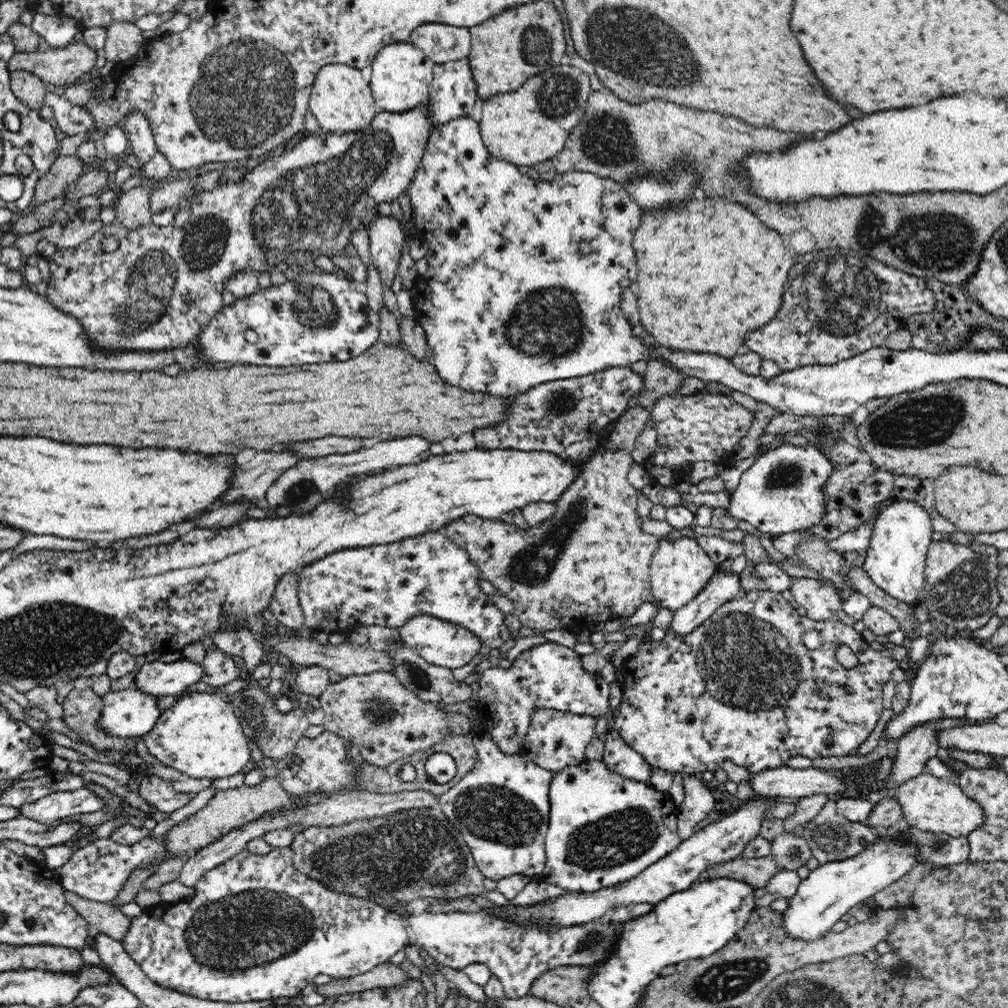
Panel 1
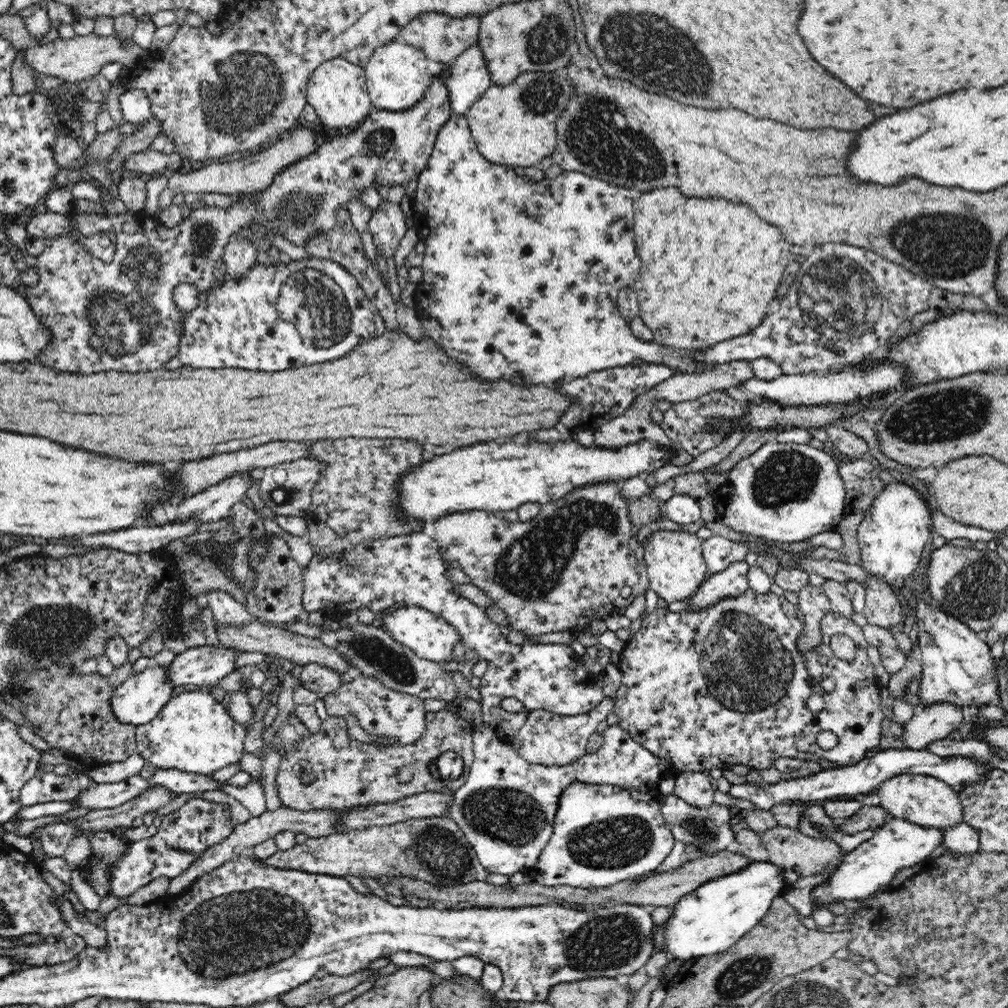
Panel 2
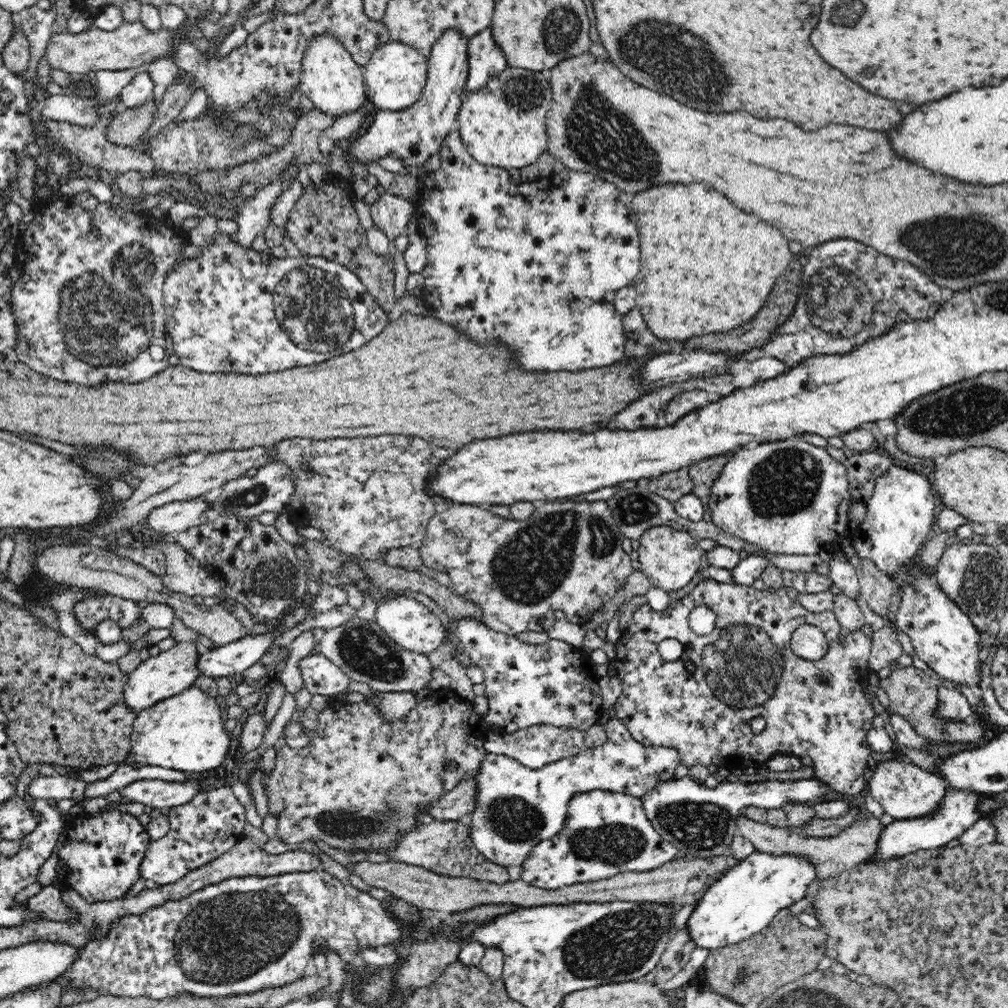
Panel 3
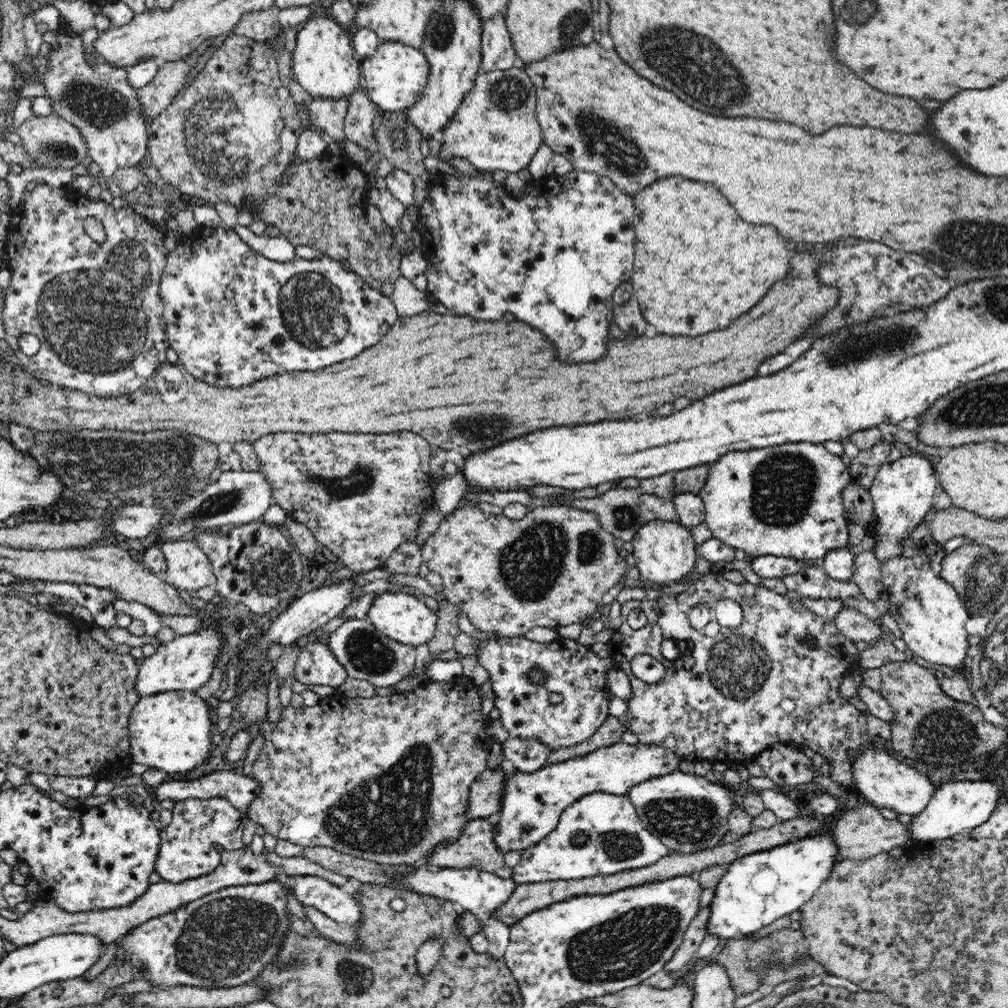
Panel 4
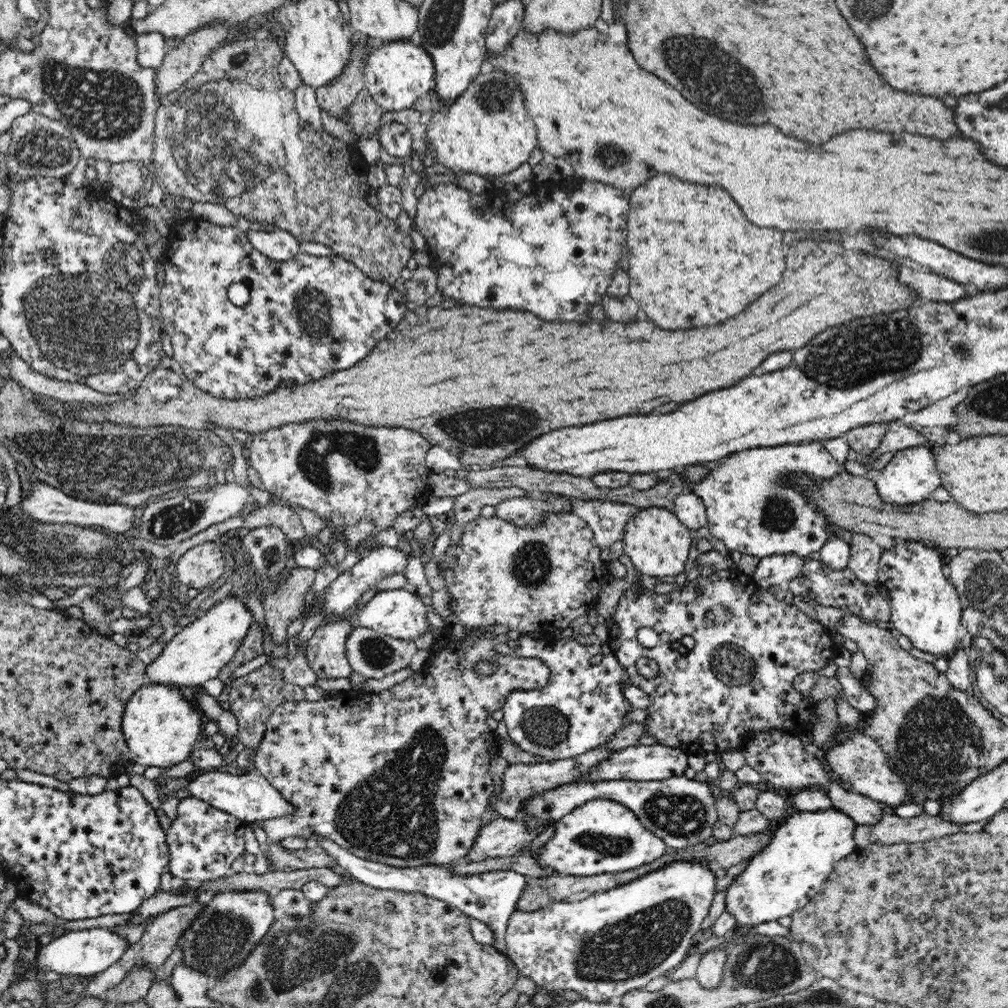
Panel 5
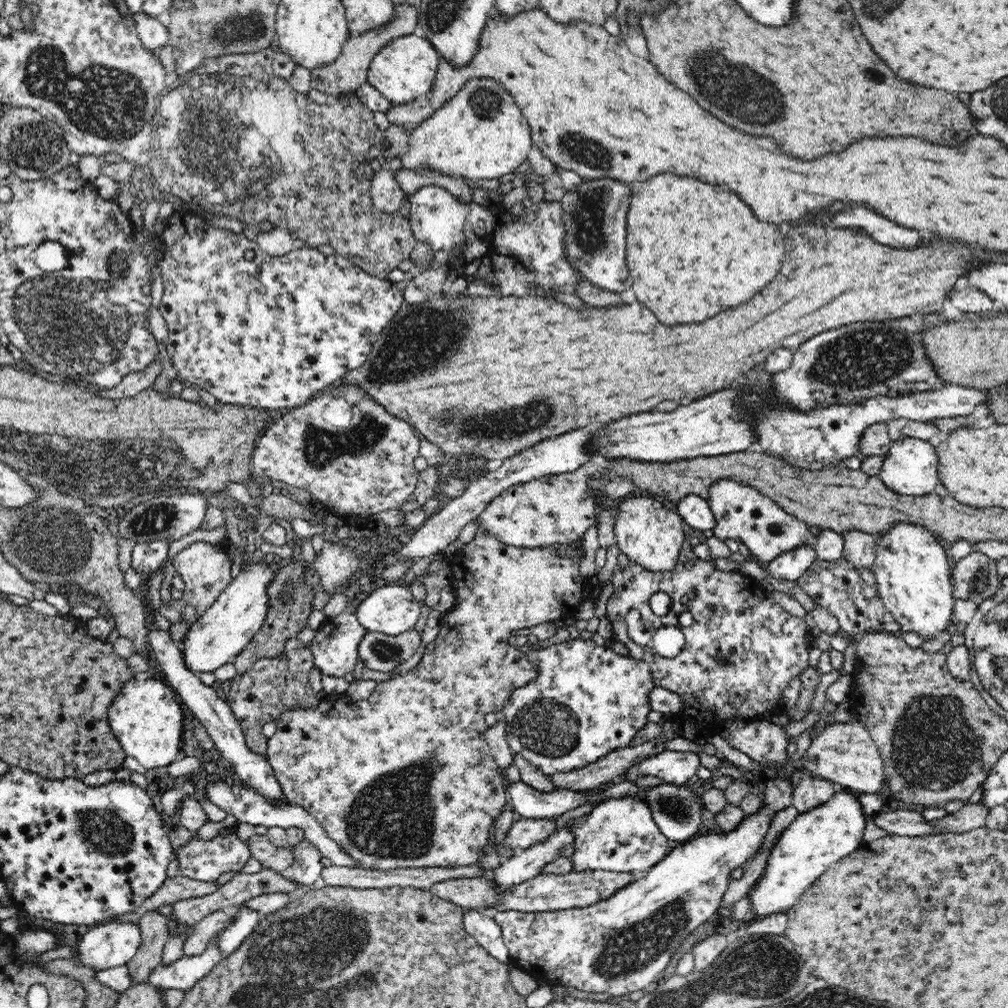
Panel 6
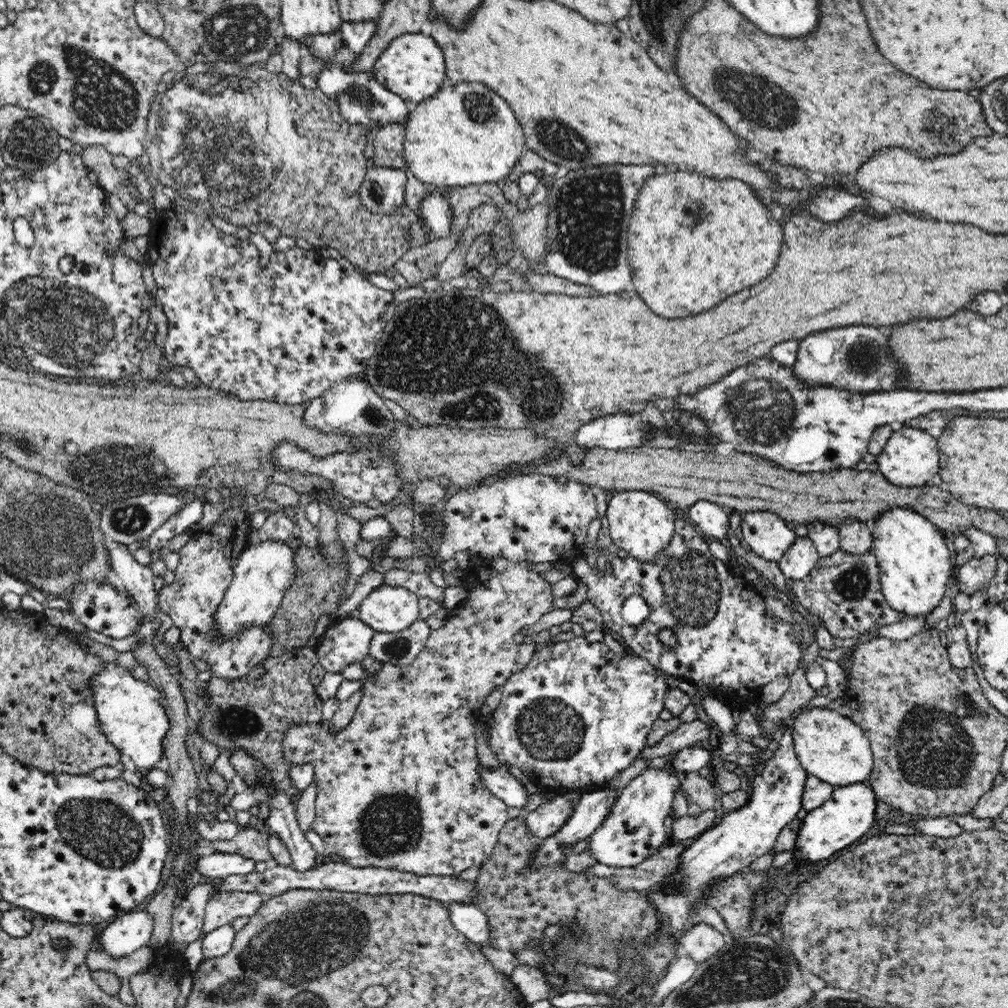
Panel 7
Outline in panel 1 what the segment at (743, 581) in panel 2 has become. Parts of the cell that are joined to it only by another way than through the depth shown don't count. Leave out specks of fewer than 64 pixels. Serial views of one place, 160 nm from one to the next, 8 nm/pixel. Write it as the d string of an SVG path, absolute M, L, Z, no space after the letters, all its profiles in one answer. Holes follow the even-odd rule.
M720 571L706 584L706 589L701 594L673 612L673 620L668 630L680 637L686 636L711 618L722 604L742 593L739 576Z

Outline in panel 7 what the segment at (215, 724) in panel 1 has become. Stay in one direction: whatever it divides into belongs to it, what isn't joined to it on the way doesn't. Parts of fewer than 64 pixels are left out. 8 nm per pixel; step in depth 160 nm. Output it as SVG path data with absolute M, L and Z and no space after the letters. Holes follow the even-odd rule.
M107 662L103 669L92 680L92 695L94 706L101 731L107 739L121 752L136 763L138 771L145 772L154 769L163 756L163 740L167 730L170 730L170 721L165 708L161 703L160 691L152 687L149 682L137 680L128 673L128 668L117 663Z

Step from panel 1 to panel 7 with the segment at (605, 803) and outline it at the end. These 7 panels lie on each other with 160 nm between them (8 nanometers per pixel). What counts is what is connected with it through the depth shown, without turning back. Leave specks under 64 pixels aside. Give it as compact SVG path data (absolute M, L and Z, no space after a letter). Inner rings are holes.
M644 769L620 790L614 806L598 829L589 836L586 851L596 862L616 868L632 868L656 854L667 840L666 816L672 815L672 798L680 786L676 773Z

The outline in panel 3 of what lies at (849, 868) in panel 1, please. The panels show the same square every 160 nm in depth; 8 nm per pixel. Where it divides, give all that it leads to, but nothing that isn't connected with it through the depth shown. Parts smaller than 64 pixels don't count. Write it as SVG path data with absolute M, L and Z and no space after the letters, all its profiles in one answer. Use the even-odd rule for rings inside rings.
M948 786L945 797L934 814L922 818L894 819L890 824L883 826L876 842L876 852L866 860L866 863L885 863L913 852L944 847L950 840L958 839L976 820L982 819L976 806L978 806L978 793L952 789Z

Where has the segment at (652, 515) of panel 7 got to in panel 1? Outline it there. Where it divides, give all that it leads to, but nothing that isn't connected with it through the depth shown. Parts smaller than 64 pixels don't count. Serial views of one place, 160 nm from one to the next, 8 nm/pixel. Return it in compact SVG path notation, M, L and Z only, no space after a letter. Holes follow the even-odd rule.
M682 537L676 540L660 538L659 540L660 546L650 564L651 595L654 595L660 608L676 612L701 594L702 590L706 589L706 584L720 570L694 538Z

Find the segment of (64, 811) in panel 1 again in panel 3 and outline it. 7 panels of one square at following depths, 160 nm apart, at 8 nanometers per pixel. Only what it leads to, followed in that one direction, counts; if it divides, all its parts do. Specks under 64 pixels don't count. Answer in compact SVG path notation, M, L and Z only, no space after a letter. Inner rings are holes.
M134 780L118 790L123 802L142 802L147 809L172 808L190 802L200 792L198 783L174 783L161 780Z

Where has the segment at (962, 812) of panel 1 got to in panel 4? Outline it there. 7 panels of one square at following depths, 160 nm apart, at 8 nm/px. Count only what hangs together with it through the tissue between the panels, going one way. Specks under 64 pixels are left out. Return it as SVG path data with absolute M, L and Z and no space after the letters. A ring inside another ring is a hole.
M870 746L855 756L853 775L857 790L868 803L877 808L889 808L897 814L908 814L912 817L927 807L936 790L932 781L916 767L896 759L895 754L888 754L884 750Z

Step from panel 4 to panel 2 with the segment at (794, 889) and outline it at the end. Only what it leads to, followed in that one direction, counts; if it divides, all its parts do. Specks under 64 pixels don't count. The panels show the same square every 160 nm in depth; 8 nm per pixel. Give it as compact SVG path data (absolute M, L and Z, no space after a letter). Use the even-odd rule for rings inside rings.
M768 861L750 863L745 869L715 878L684 894L672 906L665 923L652 928L652 952L662 951L670 959L682 961L720 954L740 940L770 908L770 902L787 886L782 869Z

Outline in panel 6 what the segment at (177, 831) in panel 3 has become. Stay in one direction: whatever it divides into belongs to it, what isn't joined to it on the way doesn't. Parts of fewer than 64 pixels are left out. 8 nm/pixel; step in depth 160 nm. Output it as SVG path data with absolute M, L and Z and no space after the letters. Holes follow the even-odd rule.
M236 826L229 829L224 828L217 836L207 839L202 838L198 831L192 834L194 835L187 842L174 850L180 875L200 882L215 882L221 874L241 871L246 860L250 858L251 848L238 837Z

